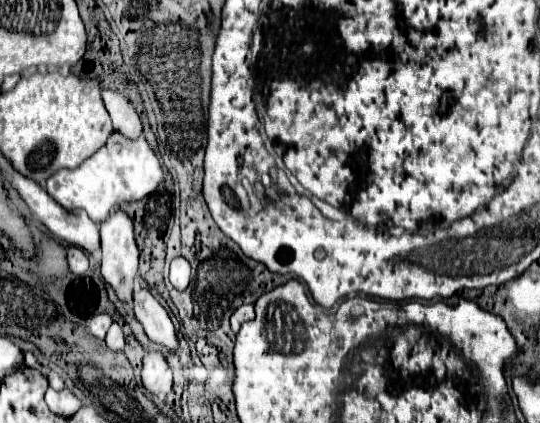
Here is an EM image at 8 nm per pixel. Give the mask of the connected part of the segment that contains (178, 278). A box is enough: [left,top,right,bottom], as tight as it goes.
[170,258,190,292]

